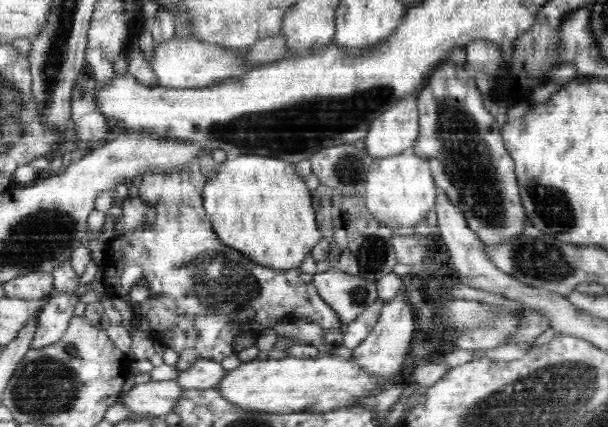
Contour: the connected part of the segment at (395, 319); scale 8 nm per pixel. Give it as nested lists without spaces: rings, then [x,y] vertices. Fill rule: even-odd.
[[[396,294],[390,300],[390,304],[382,307],[378,322],[370,334],[356,348],[352,349],[351,358],[358,364],[358,367],[362,368],[362,371],[368,371],[370,375],[394,377],[405,368],[406,356],[408,356],[414,330],[416,330],[416,324],[414,324],[410,306],[402,294]]]

